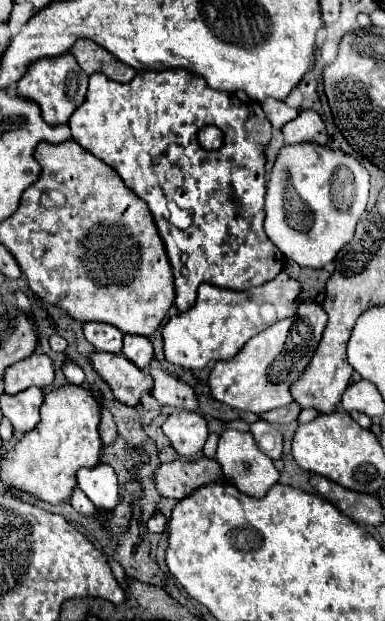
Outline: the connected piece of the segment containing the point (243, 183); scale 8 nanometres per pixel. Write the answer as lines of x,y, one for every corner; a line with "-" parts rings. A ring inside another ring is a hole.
173,68
173,70
163,70
163,72
153,72
153,70
151,72
137,72
137,76
129,84
113,82
107,76
103,76
101,72
95,72
95,74
89,76
87,96
85,96
81,108
75,114
71,114
69,128
71,128
73,140
81,148
89,150
93,156
97,156
99,160
109,164
123,178
127,188
131,188
141,200
147,202
147,206
149,206
149,210
153,214
157,232
159,232
159,236
161,236
161,240
165,244
165,250
167,250
167,258
169,258
169,264
171,264
171,270
173,270
175,294
177,294
175,296
175,306
181,312
189,310
195,304
197,288
203,282
209,282
209,284
219,286
219,288
229,288
229,290
249,290
253,286
263,286
265,282
273,280
283,270
285,258
275,248
275,244
267,238
267,234
263,230
263,218
265,218
265,210
263,210
263,204
265,204
265,162
267,162
265,160
265,148
269,146
269,140
271,140
271,122
265,118
265,114
261,110
261,104
255,104
255,102
245,104
245,102
239,102
233,94
215,92
215,90
207,88
207,84
203,84
203,80
199,80
199,76
195,76
193,72
189,72
185,68
-
203,126
217,126
223,132
223,146
219,150
209,152
209,150
201,148
201,144
197,140
197,132
-
169,200
177,202
181,208
191,208
193,210
193,224
187,230
179,230
169,222
169,210
167,210

